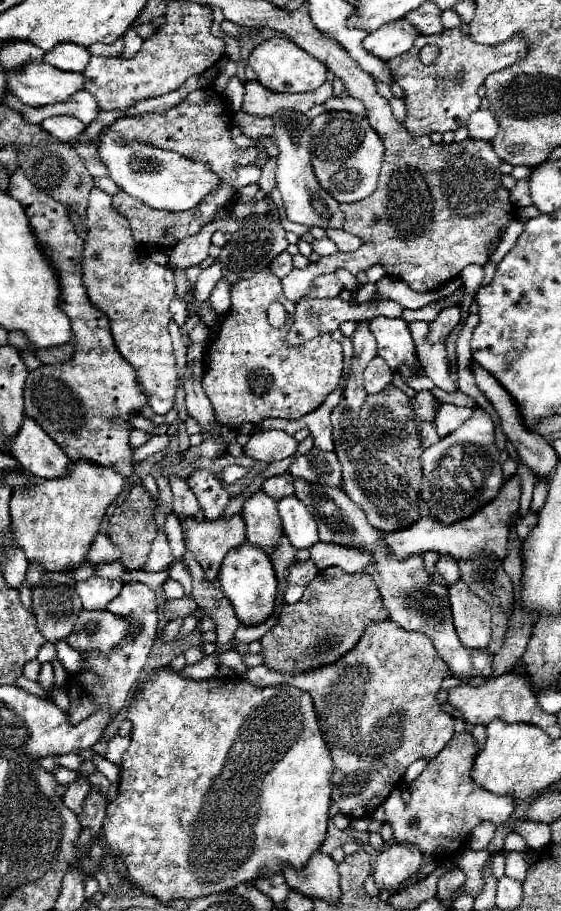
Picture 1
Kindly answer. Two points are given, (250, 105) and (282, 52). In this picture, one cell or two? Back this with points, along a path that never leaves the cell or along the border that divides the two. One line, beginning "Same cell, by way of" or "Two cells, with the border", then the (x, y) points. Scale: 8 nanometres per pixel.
Two cells, with the border (257, 80), (264, 88), (279, 93), (313, 92), (320, 88), (324, 82), (327, 82)

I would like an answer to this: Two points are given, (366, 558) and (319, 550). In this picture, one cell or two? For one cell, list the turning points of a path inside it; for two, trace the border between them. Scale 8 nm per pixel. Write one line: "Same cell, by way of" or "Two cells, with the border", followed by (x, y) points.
Same cell, by way of (343, 555)

